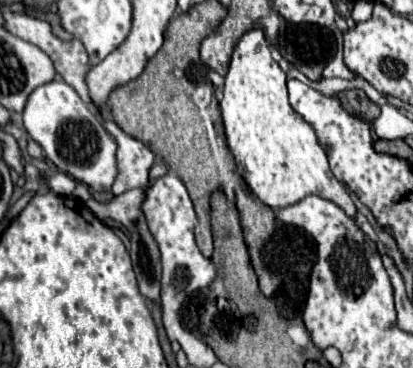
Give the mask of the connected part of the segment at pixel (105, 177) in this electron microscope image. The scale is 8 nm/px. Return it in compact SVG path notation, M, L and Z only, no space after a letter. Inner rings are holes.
M54 79L30 93L24 107L24 127L30 137L44 149L46 157L58 171L86 183L94 191L110 191L118 177L116 165L116 139L106 131L102 119L88 111L80 95L62 79Z

